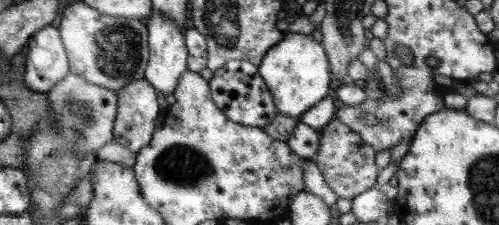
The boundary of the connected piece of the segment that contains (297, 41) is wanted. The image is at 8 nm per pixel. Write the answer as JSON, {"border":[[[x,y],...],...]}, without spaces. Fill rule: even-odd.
{"border":[[[285,32],[276,45],[270,46],[257,70],[272,96],[276,112],[296,120],[296,123],[306,110],[312,109],[333,91],[325,48],[310,35]]]}

